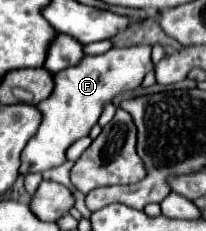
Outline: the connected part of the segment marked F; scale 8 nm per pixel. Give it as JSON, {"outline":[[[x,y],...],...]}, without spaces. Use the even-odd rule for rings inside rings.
{"outline":[[[137,45],[137,47],[123,47],[123,49],[109,49],[103,55],[83,57],[79,65],[67,67],[53,75],[55,87],[49,99],[37,103],[35,107],[41,113],[41,123],[37,133],[29,139],[21,153],[21,167],[19,171],[47,171],[65,163],[65,151],[81,137],[89,135],[91,127],[97,123],[105,103],[113,101],[117,93],[131,91],[141,85],[147,71],[153,69],[151,63],[151,47]]]}

